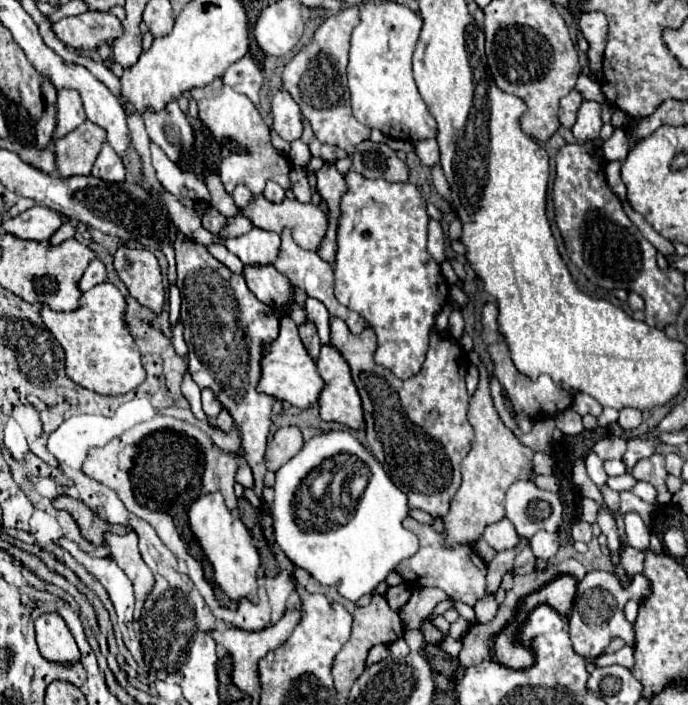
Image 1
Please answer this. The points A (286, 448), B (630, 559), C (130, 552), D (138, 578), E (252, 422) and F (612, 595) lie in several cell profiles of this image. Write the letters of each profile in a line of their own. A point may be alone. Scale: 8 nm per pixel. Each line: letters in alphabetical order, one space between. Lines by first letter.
A
B
C D
E
F

